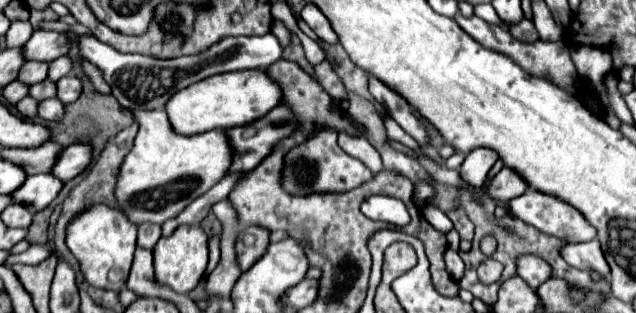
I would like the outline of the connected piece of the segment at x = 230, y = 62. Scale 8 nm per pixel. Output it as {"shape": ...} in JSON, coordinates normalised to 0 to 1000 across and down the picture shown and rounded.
{"shape":[[[431,109],[418,115],[355,115],[346,134],[333,141],[327,160],[302,179],[283,179],[270,192],[248,192],[226,173],[192,173],[176,147],[145,121],[126,115],[126,160],[132,185],[148,204],[167,268],[176,288],[176,307],[201,351],[245,351],[264,332],[264,319],[296,281],[305,262],[314,262],[327,243],[362,230],[362,224],[390,224],[390,217],[421,217],[421,204],[440,192],[443,147]]]}

